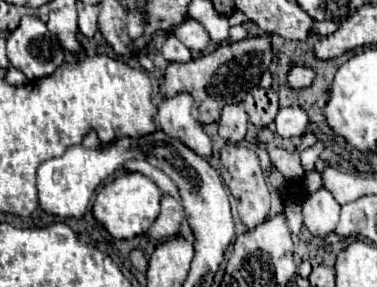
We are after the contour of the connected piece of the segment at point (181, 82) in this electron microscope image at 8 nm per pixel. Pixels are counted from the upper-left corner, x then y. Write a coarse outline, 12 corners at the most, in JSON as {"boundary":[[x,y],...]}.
{"boundary":[[270,36],[172,62],[160,90],[190,92],[200,124],[242,102],[272,62]]}

